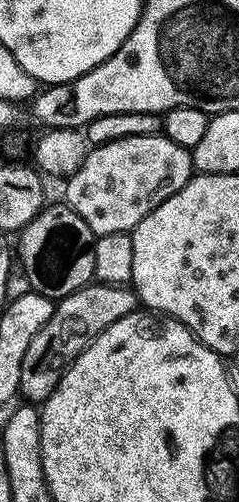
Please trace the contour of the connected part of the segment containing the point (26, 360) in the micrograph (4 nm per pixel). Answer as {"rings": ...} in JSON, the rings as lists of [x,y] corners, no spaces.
{"rings":[[[98,281],[56,300],[51,321],[47,321],[47,325],[43,325],[39,333],[35,333],[31,345],[27,348],[27,354],[23,356],[23,369],[19,373],[20,398],[30,404],[44,404],[45,400],[51,397],[51,393],[55,393],[69,364],[93,344],[95,337],[115,325],[115,321],[138,310],[138,307],[137,292],[132,286]]]}

